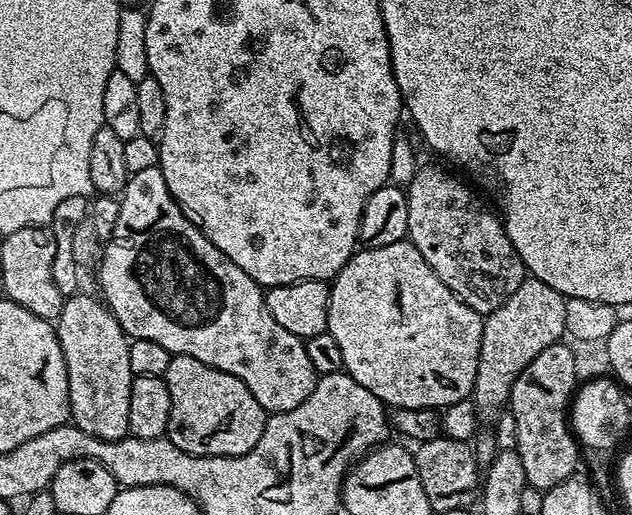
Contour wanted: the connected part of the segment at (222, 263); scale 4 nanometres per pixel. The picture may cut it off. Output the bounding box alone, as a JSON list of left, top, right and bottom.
[98,167,318,414]

